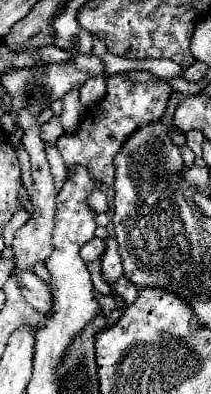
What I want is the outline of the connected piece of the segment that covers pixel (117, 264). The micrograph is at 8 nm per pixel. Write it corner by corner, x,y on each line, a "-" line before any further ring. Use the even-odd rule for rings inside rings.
109,236
107,240
107,250
103,256
103,268
101,268
101,276
103,280
111,286
121,274
123,274
123,266
121,266
121,256
119,256
119,246
115,242
113,236

